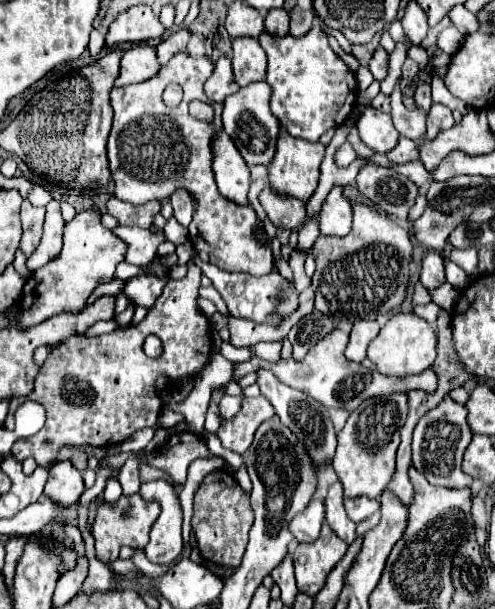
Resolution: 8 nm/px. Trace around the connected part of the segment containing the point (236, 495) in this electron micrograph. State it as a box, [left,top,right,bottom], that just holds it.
[192,470,254,566]

